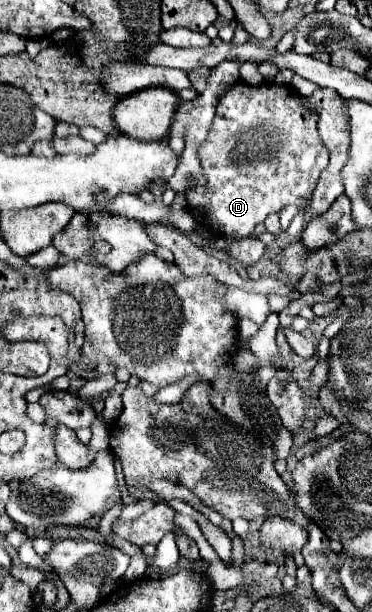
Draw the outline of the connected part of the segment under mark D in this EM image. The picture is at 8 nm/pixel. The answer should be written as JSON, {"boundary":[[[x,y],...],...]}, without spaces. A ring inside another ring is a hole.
{"boundary":[[[236,81],[218,99],[214,121],[210,125],[206,143],[200,149],[208,191],[204,195],[196,195],[194,203],[190,203],[190,213],[196,217],[198,225],[214,231],[220,237],[250,237],[258,223],[262,223],[268,215],[278,213],[282,207],[308,207],[318,177],[328,165],[328,149],[318,135],[316,123],[316,111],[308,109],[306,99],[290,85],[276,85],[274,81],[268,81],[252,87],[244,81]]]}

